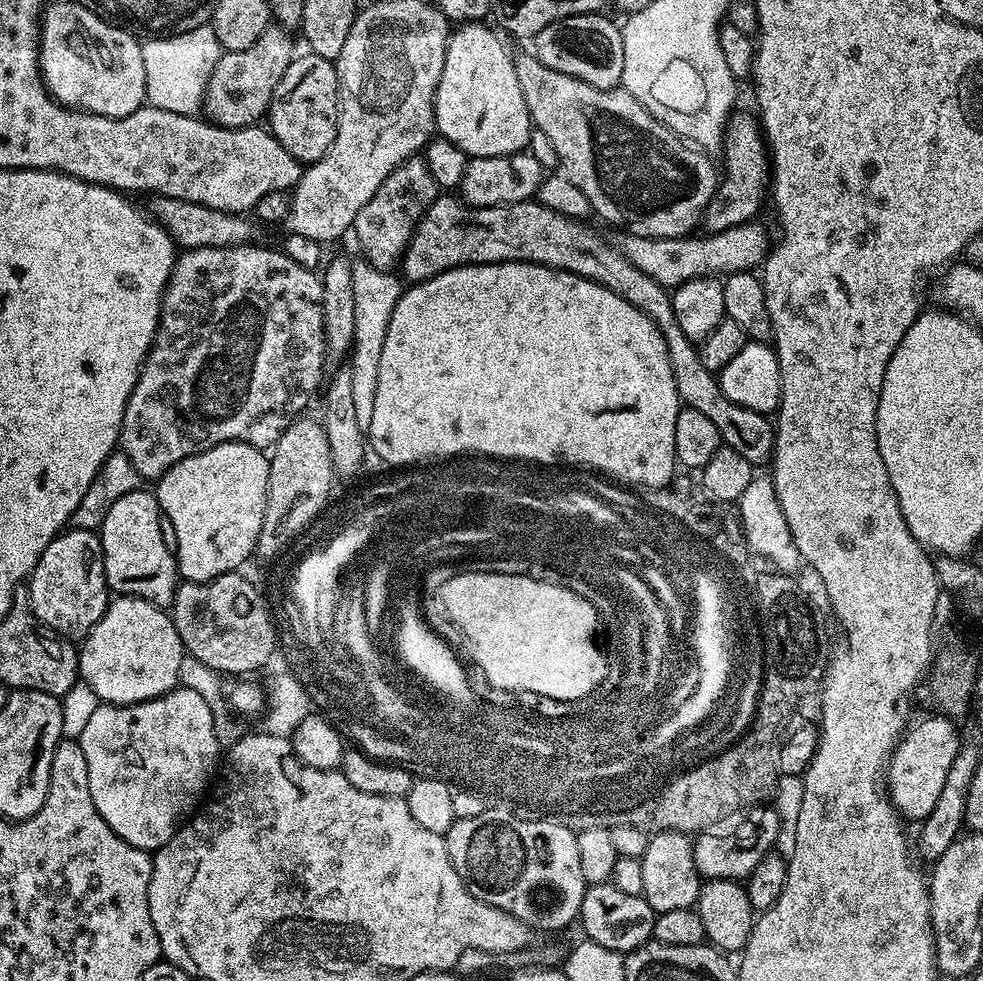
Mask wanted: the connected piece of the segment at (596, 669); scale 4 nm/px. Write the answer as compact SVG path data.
M469 570L452 577L438 592L438 598L444 603L444 612L460 627L468 648L472 651L472 660L480 667L482 675L488 679L488 688L497 692L535 692L537 696L554 698L555 700L578 700L581 696L592 693L592 684L600 680L600 672L604 672L604 660L596 656L596 648L592 648L592 621L597 618L596 608L586 598L574 594L547 580L539 580L532 574L513 574L510 572L478 572Z

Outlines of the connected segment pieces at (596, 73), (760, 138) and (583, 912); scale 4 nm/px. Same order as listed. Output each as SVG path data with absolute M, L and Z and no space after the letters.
M587 12L581 16L562 18L558 22L550 22L534 38L534 55L542 62L542 66L550 66L550 70L558 70L558 74L570 74L570 78L578 78L595 88L614 88L622 81L624 65L624 33L619 23L607 20L604 14Z
M737 111L728 121L724 130L724 164L728 173L723 173L716 195L708 203L702 221L708 230L724 231L748 221L755 221L760 215L760 207L766 204L770 192L770 153L764 139L764 133L757 121L746 113Z
M610 882L589 884L584 889L578 924L579 927L584 927L583 935L598 946L606 946L606 950L627 954L653 939L652 931L657 915L644 901L643 896L625 894Z

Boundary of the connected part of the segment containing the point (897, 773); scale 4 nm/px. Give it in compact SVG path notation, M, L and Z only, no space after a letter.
M935 714L911 725L901 736L899 744L892 751L886 773L886 787L892 805L905 821L922 822L934 810L942 786L946 786L946 774L958 754L962 735L947 715Z

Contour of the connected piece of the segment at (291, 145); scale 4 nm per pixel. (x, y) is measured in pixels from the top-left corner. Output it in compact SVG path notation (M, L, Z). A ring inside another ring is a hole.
M300 54L292 59L286 74L282 74L282 82L274 90L266 113L266 127L301 165L307 166L332 148L338 134L339 113L340 83L335 63L321 56Z

